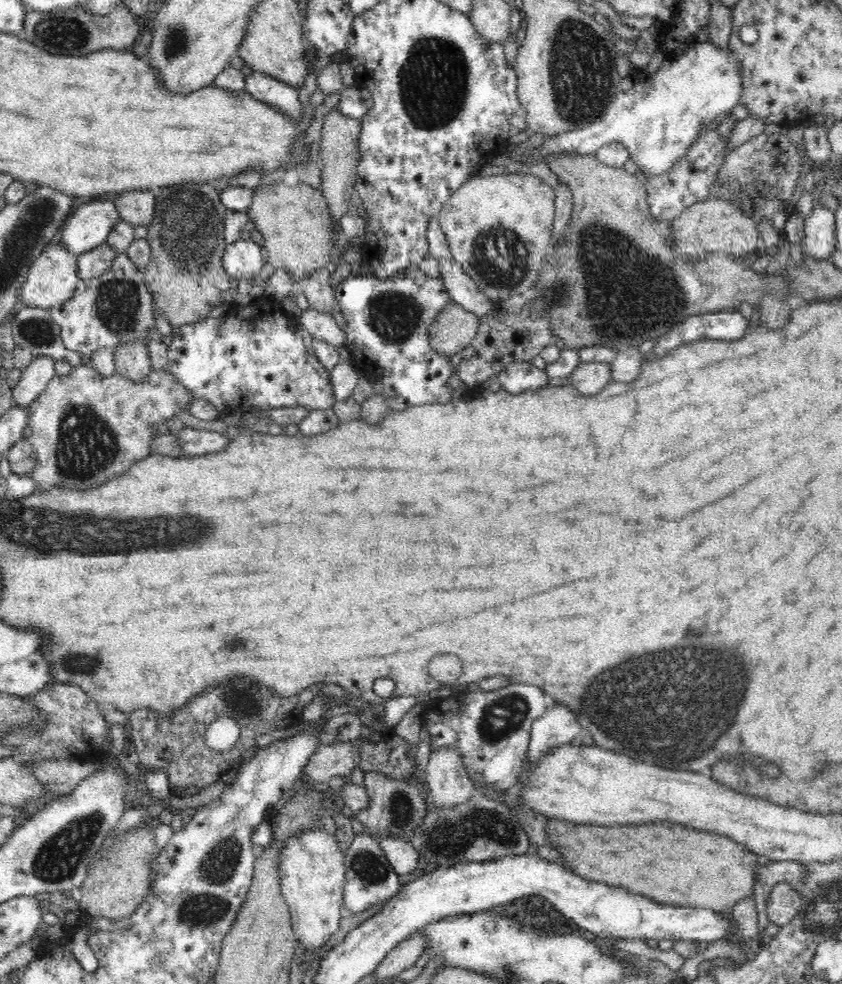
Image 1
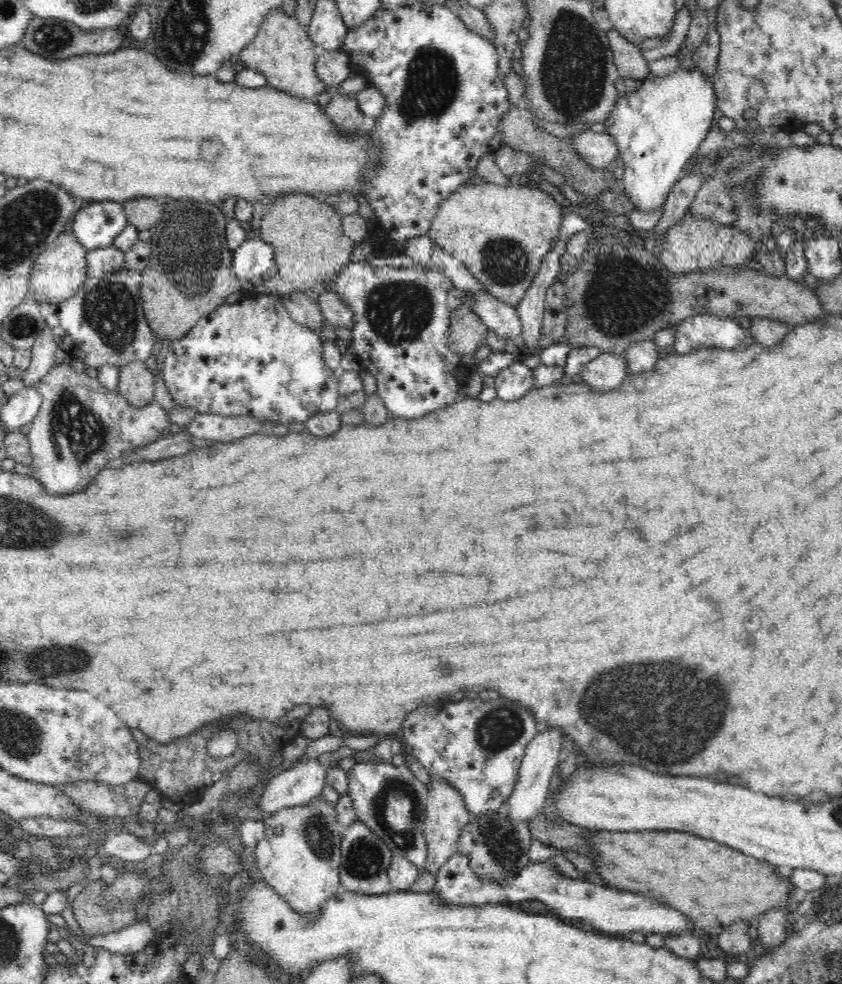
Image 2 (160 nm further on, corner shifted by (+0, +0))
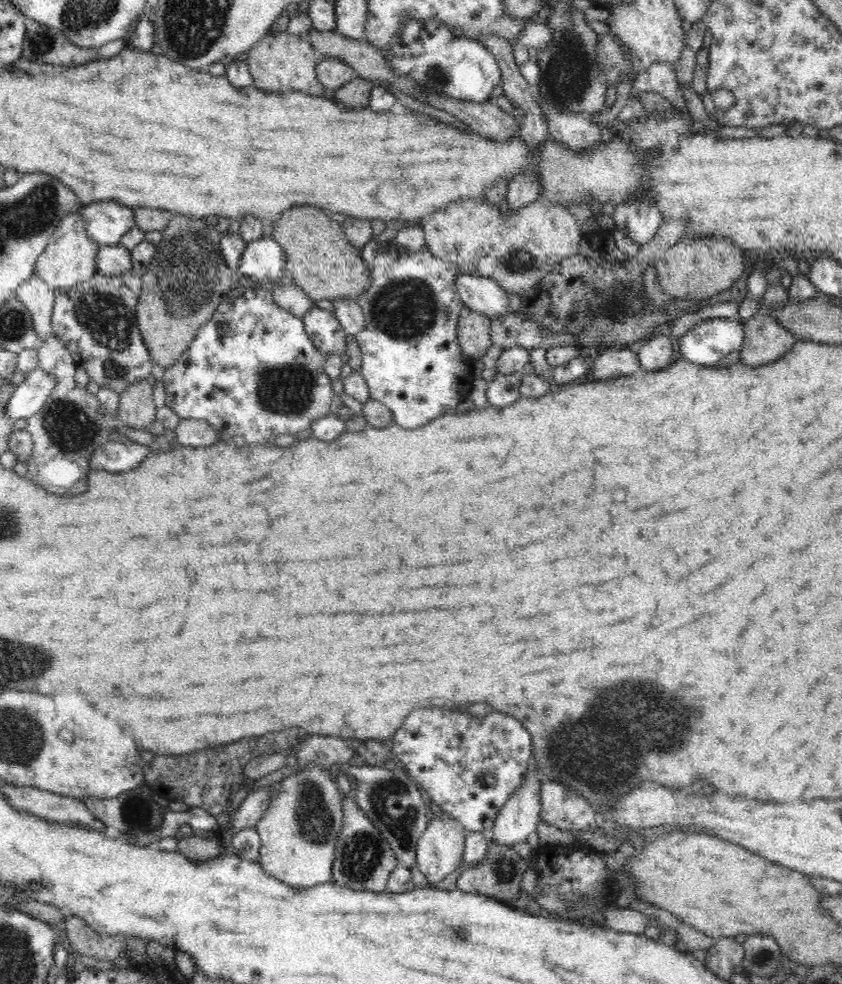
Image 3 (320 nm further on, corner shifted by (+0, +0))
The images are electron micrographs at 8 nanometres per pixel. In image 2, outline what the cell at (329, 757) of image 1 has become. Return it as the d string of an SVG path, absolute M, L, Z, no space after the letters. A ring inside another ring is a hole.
M318 759L297 762L291 769L287 769L261 786L258 808L262 810L264 816L278 812L278 810L308 804L313 798L322 794L322 788L326 782L325 767Z

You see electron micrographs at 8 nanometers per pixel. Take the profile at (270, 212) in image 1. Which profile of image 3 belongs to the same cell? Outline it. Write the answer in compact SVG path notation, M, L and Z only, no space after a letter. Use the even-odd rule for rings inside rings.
M300 206L292 208L286 214L282 214L280 220L274 222L272 238L280 244L286 255L285 272L294 279L298 285L314 303L318 300L336 300L336 298L352 298L358 296L370 286L370 267L362 260L361 249L356 248L346 238L342 226L338 222L332 222L328 214L324 214L318 208L312 206Z

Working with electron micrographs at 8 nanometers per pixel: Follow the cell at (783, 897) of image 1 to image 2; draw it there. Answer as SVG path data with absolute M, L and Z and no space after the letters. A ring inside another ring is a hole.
M772 908L764 912L758 920L758 938L753 943L764 946L767 950L777 948L786 940L786 916L790 912L787 908Z

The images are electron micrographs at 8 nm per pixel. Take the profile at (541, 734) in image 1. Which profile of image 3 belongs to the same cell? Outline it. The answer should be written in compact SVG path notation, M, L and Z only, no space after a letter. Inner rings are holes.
M530 766L518 792L510 796L488 832L494 843L512 847L536 832L536 825L541 821L542 782L540 774Z

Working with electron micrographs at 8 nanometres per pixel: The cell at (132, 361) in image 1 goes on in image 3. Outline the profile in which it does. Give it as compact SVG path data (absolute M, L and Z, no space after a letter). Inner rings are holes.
M144 380L134 382L120 394L117 417L132 430L146 430L156 418L152 385Z

